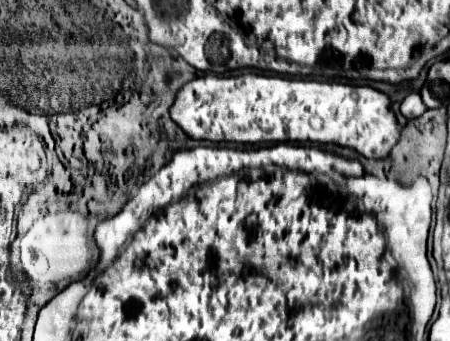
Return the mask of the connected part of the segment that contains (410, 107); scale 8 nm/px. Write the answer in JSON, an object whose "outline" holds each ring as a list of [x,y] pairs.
{"outline":[[[408,93],[402,103],[400,103],[400,113],[406,117],[406,119],[416,119],[420,117],[422,113],[426,111],[426,105],[422,103],[420,95],[418,93]]]}

